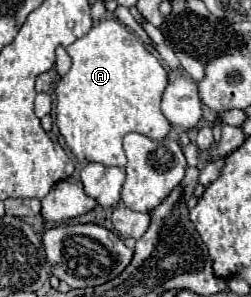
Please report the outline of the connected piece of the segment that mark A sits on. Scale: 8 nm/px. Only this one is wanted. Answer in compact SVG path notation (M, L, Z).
M100 20L92 30L70 44L68 54L72 56L70 72L56 84L56 124L64 136L66 148L80 160L100 162L104 166L126 166L126 154L122 150L122 138L128 132L138 132L150 140L162 140L168 136L172 124L160 110L160 98L168 84L168 72L160 60L118 20Z

